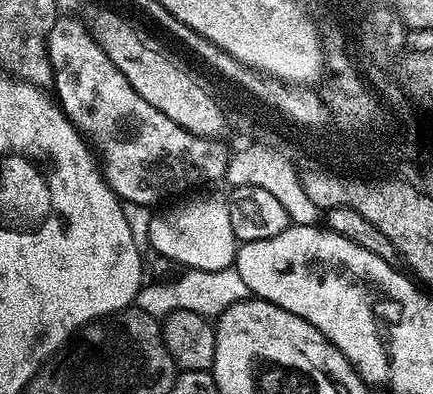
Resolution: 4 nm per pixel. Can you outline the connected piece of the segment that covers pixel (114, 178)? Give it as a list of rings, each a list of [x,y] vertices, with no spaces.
[[[80,17],[58,18],[49,33],[49,59],[53,65],[55,97],[61,109],[78,130],[95,144],[97,141],[101,148],[99,156],[103,161],[105,178],[122,203],[134,202],[152,207],[168,194],[181,194],[184,190],[191,189],[193,182],[224,179],[227,158],[226,155],[221,155],[217,144],[206,138],[196,138],[194,134],[188,134],[186,130],[179,128],[179,124],[175,124],[175,120],[167,120],[167,116],[163,116],[159,108],[151,108],[151,104],[147,104],[143,96],[134,93],[129,96],[123,72],[115,68],[115,64],[100,47],[96,37],[85,29],[85,23]]]

